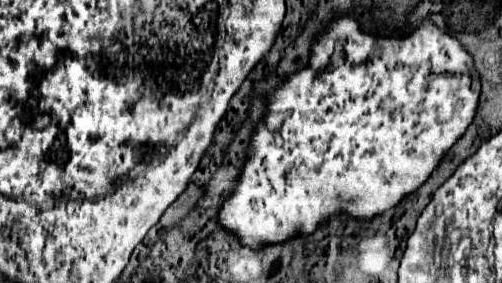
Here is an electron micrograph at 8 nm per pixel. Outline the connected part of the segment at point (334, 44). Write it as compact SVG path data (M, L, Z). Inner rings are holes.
M338 17L326 29L324 37L316 39L316 43L312 47L310 65L304 71L298 71L298 73L290 75L288 81L278 91L268 93L266 119L264 119L262 125L258 125L258 129L252 137L252 147L248 151L248 159L246 159L244 173L242 173L242 179L240 179L238 187L234 189L232 197L228 197L224 207L220 209L220 215L218 215L220 223L228 231L236 233L240 237L240 243L244 243L252 249L260 249L260 247L270 245L270 243L286 241L286 239L294 237L296 233L310 235L310 233L314 233L318 223L326 221L330 215L340 213L340 211L346 211L356 219L372 219L374 215L380 215L386 209L398 205L404 195L410 195L412 191L416 191L430 177L430 173L438 167L438 163L446 155L446 151L456 143L456 139L472 123L474 113L476 113L474 105L478 105L478 95L480 95L480 81L478 81L478 75L472 69L472 57L464 51L464 47L454 37L436 29L434 23L424 21L408 37L381 35L380 37L370 37L370 35L360 31L356 19Z

